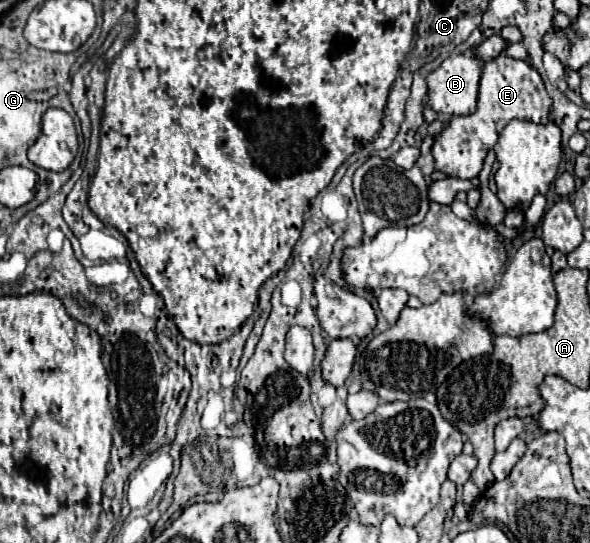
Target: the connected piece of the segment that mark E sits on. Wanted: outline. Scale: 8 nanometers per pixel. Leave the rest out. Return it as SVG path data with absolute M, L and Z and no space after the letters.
M501 54L499 58L485 62L483 66L477 110L471 116L459 116L459 118L453 116L449 126L437 136L431 148L435 168L447 176L473 180L479 176L483 160L487 152L495 146L505 124L509 124L513 118L529 120L535 124L547 124L549 112L551 112L551 98L537 70L523 60L515 60L509 58L507 54Z

